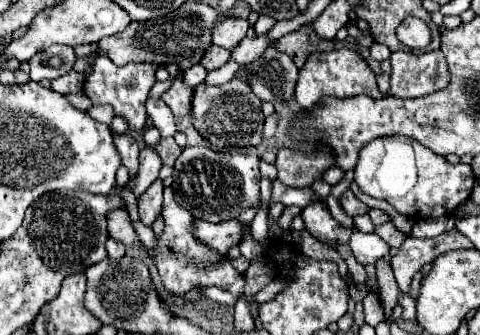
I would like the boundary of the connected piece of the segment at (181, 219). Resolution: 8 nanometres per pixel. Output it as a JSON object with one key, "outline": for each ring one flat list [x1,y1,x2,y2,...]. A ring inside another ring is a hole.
{"outline":[[169,186,165,188,165,204,163,204,161,216,165,220,165,230,161,236,157,236,159,240,157,250,155,252,149,250,149,252,155,258,155,266,169,292,179,296,179,294,187,294,195,286,217,286,217,288,229,290,233,296,243,294,245,278,229,264,229,258,217,256,215,252,209,252,209,248,201,248,201,244,197,244,197,240,189,236,193,216,173,200,173,192]]}

